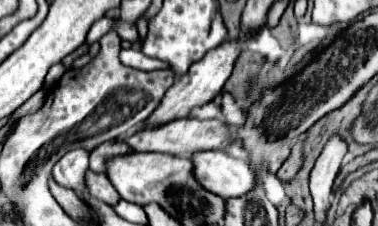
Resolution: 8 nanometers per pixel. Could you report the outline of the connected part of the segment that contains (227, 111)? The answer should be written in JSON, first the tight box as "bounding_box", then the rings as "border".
{"bounding_box":[220,93,246,128],"border":[[[221,93],[220,108],[226,124],[239,128],[244,125],[246,116],[243,109],[235,102],[234,97],[228,93]]]}

